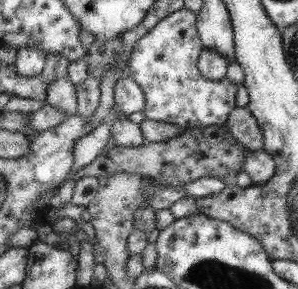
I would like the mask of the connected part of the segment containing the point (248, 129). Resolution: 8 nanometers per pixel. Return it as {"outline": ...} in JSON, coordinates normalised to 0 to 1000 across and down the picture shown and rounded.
{"outline":[[[782,374],[762,394],[752,429],[815,512],[842,526],[883,512],[883,464],[869,446],[869,426],[826,374]]]}

